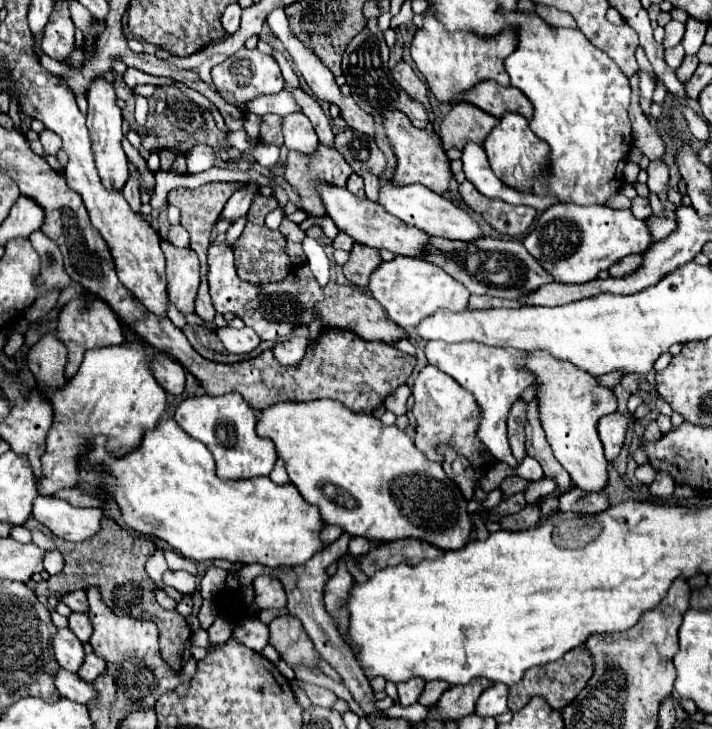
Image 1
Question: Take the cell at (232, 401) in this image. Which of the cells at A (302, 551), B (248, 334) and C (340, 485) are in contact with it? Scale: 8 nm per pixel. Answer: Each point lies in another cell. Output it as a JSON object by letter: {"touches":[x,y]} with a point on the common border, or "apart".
{"A":{"touches":[212,455]},"B":"apart","C":{"touches":[265,437]}}

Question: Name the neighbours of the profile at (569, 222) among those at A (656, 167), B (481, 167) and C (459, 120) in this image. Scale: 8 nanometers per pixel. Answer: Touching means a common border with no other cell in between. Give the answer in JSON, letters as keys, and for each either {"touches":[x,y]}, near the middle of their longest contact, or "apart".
{"A":"apart","B":{"touches":[548,207]},"C":"apart"}

